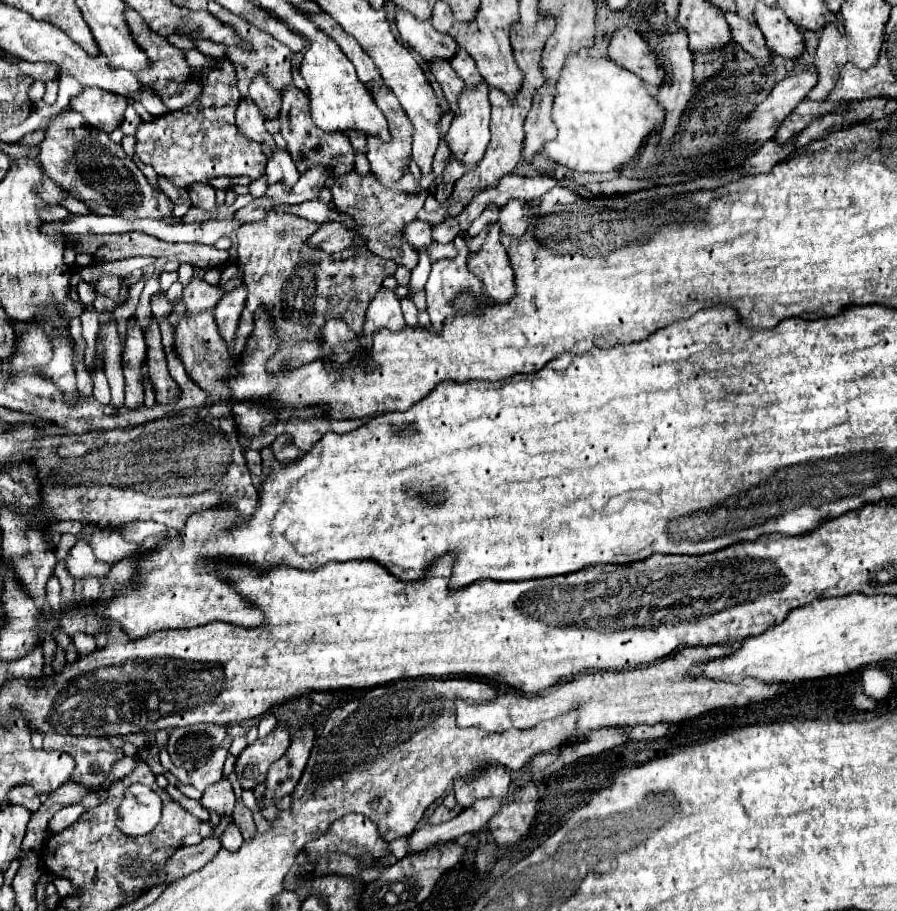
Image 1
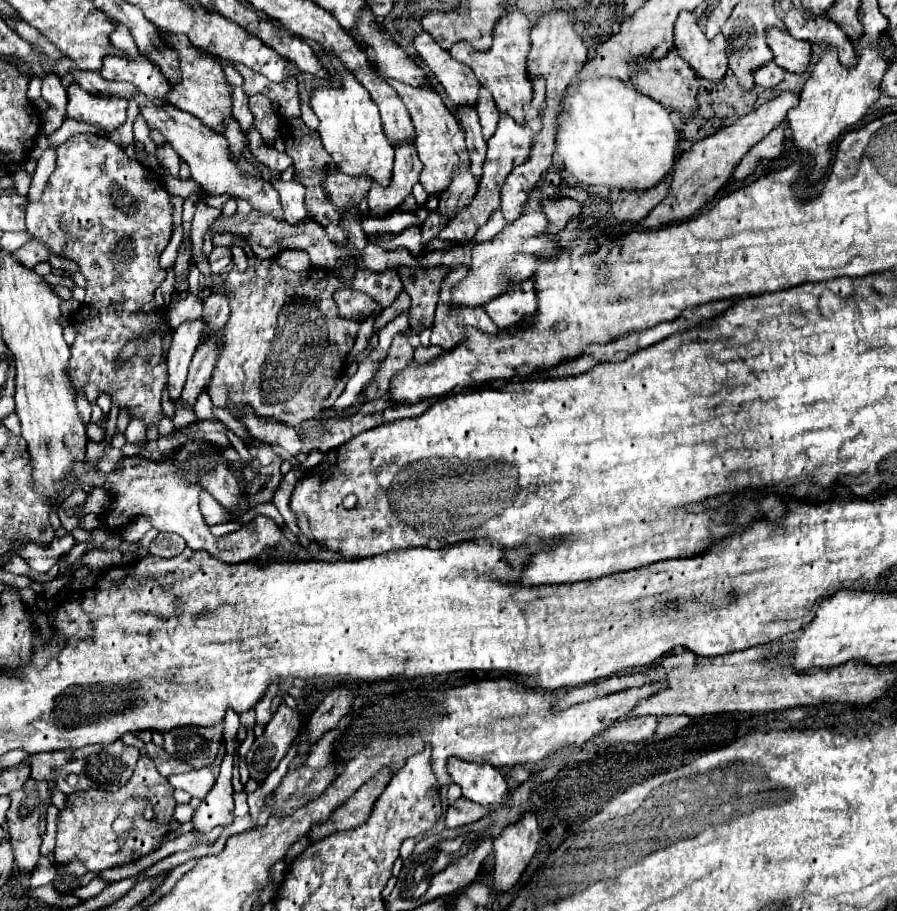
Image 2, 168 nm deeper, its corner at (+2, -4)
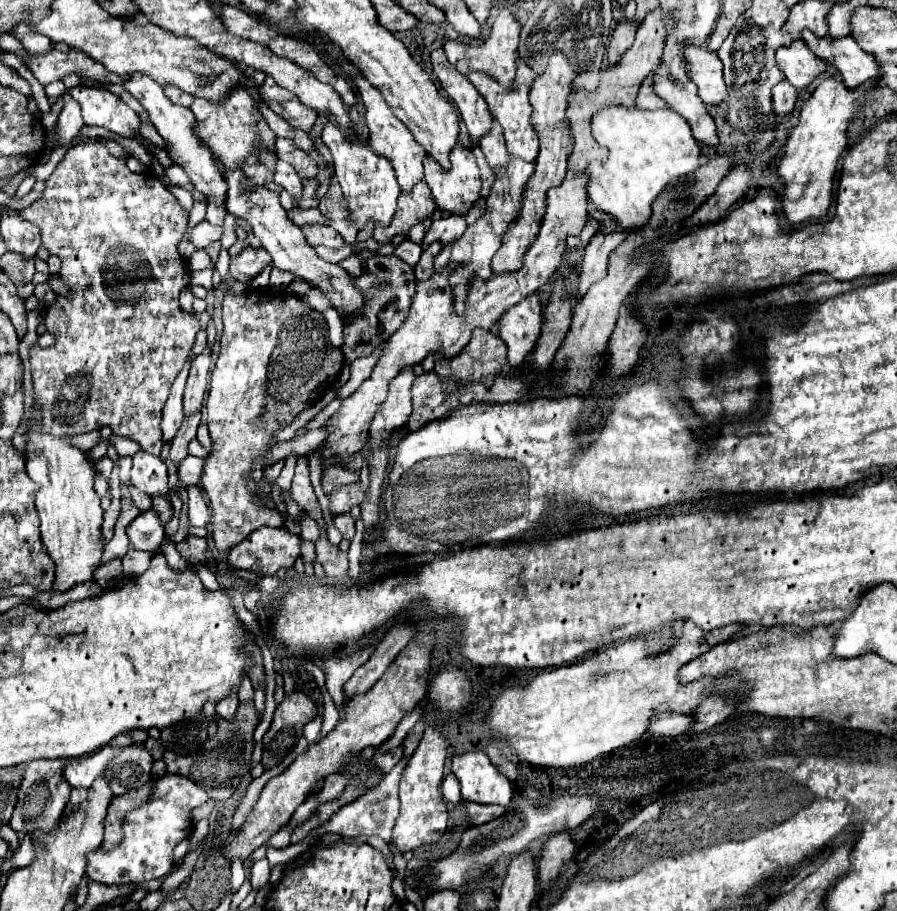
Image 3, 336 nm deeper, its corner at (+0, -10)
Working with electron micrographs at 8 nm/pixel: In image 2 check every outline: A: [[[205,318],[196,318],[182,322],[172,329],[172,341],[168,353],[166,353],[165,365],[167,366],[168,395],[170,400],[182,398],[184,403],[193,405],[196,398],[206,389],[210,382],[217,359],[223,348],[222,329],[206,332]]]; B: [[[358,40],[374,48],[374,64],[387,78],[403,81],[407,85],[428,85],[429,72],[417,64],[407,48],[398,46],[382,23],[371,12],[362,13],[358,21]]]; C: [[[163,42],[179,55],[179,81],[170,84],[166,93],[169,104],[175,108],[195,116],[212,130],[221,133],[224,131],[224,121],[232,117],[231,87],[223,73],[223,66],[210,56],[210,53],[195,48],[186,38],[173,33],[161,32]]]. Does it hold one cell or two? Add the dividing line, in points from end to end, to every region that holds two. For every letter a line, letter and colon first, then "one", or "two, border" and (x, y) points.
A: two, border (205, 331), (199, 339), (190, 359), (186, 378), (180, 393), (181, 396)
B: one
C: one

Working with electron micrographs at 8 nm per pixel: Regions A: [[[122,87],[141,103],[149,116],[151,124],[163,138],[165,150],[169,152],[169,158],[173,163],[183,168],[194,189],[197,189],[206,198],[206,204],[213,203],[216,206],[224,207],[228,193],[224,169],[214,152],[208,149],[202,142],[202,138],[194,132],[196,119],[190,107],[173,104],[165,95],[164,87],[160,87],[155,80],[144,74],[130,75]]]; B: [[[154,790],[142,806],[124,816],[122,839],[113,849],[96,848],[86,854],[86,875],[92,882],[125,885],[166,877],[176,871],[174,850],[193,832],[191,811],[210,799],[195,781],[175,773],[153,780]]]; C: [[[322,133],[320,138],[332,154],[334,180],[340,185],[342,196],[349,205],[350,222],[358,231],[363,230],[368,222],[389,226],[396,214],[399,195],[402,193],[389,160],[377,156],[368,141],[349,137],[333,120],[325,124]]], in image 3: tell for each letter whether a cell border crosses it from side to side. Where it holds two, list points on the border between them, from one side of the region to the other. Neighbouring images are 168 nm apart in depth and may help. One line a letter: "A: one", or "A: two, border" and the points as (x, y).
A: one
B: one
C: one

